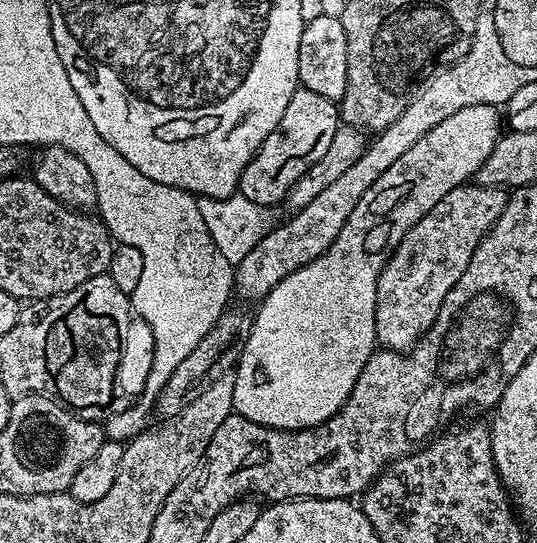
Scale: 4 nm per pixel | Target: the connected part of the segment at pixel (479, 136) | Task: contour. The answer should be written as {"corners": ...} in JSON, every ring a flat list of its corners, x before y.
{"corners":[[492,105,464,107,463,110,456,111,456,115,448,115,448,119,443,119,436,127,432,127,432,131,428,131,428,135,424,135,424,139,412,143,412,147,408,147,408,151,404,151,404,155,400,155,400,159,396,159,396,163,392,163,392,167,388,167,388,171,384,171,384,175,380,175,380,179,376,179,376,183,372,183,372,187,368,187,368,191,364,191,364,199,360,199,360,203,356,203,352,215,348,215,348,223,344,223,344,227,340,227,340,235,336,235,336,239,332,243,332,247,328,247,328,251,324,251,312,263,292,271,292,275,288,275,280,283,276,283,276,287,272,287,269,295,263,297,257,306,258,314,256,312,253,314,250,334,244,343,242,353,238,356,238,364,233,370,232,399,234,400,234,413,237,416,252,419,252,423,260,423,264,427,295,430,315,429,317,425,322,425,328,419,332,419,332,415,336,415,340,411,348,399,348,395,352,395,352,387,356,383,356,379,360,379,360,371,364,371,368,359,376,352,378,340,376,335,376,283,380,279,380,273,386,265,386,260,392,256,394,248,402,242,404,235,408,231,412,231,412,227,416,227,416,223,420,223,420,219,424,219,424,215,428,215,428,211,432,211,432,207,436,207,436,203,440,203,440,199,444,199,444,195,448,195,448,191,467,184,477,174,484,159,488,159,488,155,492,155,492,151,503,133,503,114]]}

